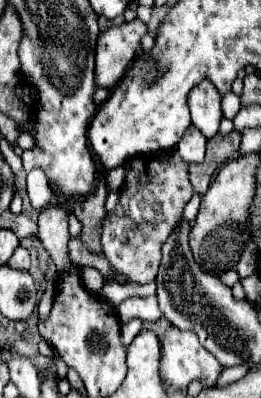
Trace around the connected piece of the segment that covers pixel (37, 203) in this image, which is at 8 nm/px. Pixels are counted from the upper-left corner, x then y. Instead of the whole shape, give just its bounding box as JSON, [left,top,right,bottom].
[28,170,52,210]

